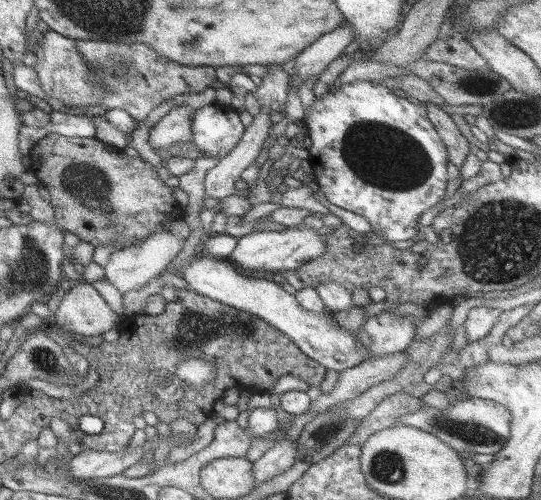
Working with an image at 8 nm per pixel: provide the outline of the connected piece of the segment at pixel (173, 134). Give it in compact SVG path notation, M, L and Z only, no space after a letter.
M176 107L170 109L170 111L168 111L168 113L158 121L158 123L154 124L149 129L147 138L149 145L153 149L164 149L172 143L188 142L191 138L190 117L192 117L192 113L194 113L194 111L190 110L189 107Z

